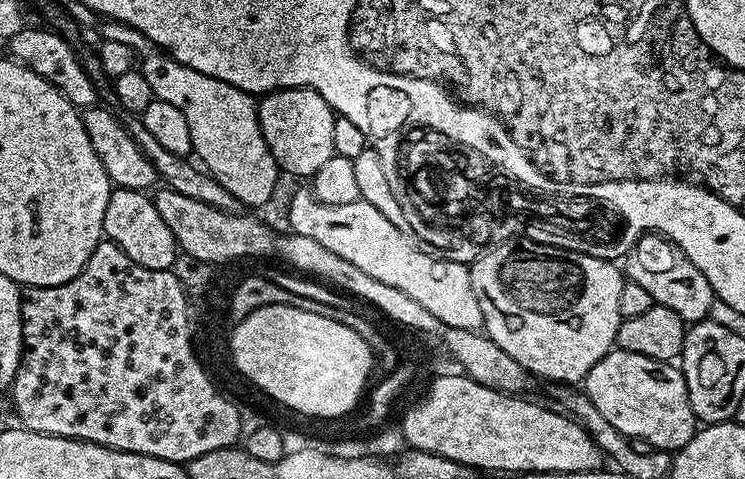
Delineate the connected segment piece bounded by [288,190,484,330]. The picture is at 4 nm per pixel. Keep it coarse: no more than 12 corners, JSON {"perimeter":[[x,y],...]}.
{"perimeter":[[370,202],[321,204],[288,224],[410,294],[452,328],[483,329],[469,265],[443,260]]}

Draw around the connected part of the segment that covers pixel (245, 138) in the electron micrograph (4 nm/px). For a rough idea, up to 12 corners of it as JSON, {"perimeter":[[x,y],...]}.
{"perimeter":[[167,52],[139,71],[195,159],[244,206],[282,173],[257,101]]}

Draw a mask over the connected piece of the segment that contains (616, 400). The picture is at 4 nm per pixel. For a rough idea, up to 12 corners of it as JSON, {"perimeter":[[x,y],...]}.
{"perimeter":[[613,350],[582,381],[606,422],[675,453],[698,431],[675,363]]}

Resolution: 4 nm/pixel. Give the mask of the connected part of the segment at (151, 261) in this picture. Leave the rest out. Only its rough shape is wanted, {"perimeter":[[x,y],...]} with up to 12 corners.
{"perimeter":[[113,187],[104,236],[168,270],[176,239],[147,191]]}

